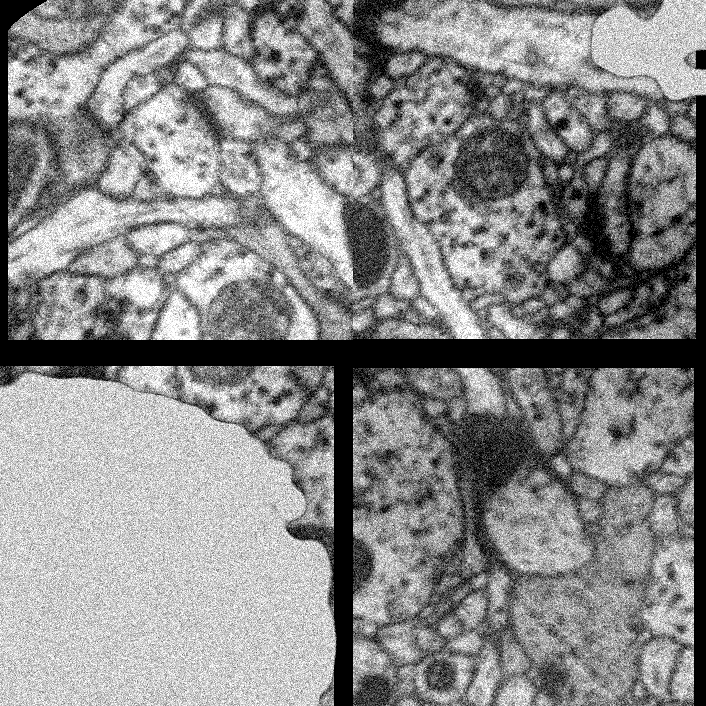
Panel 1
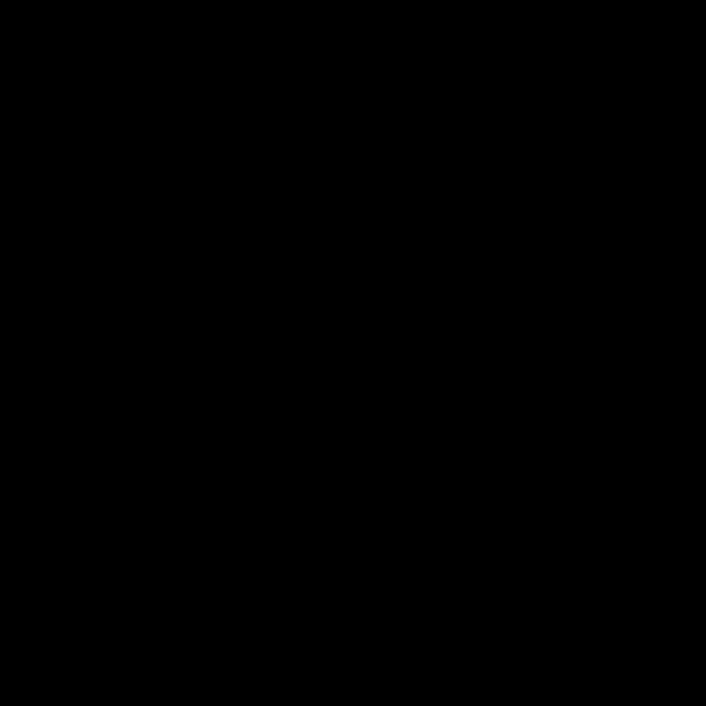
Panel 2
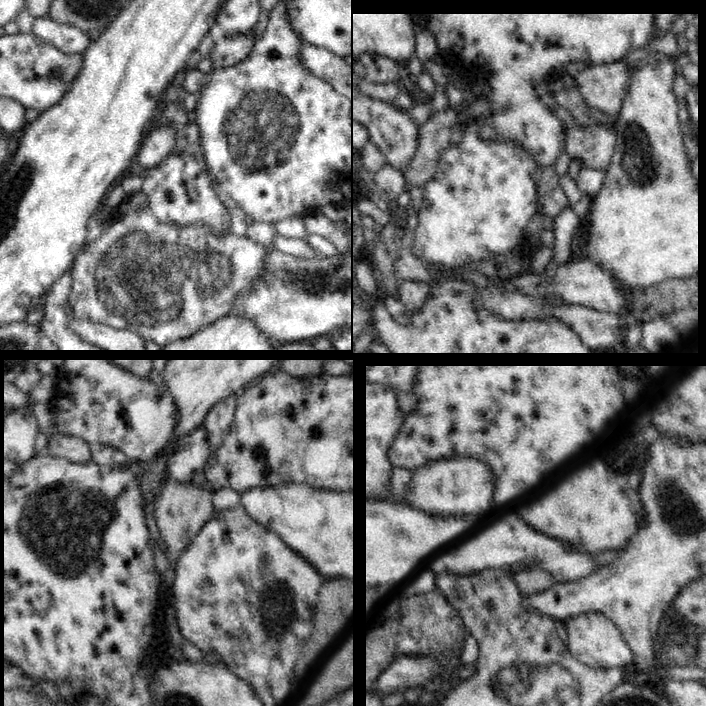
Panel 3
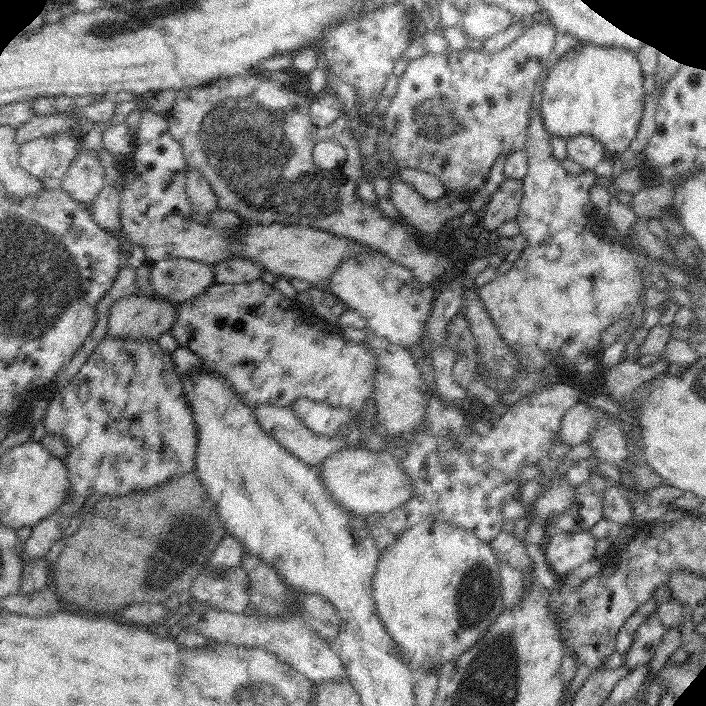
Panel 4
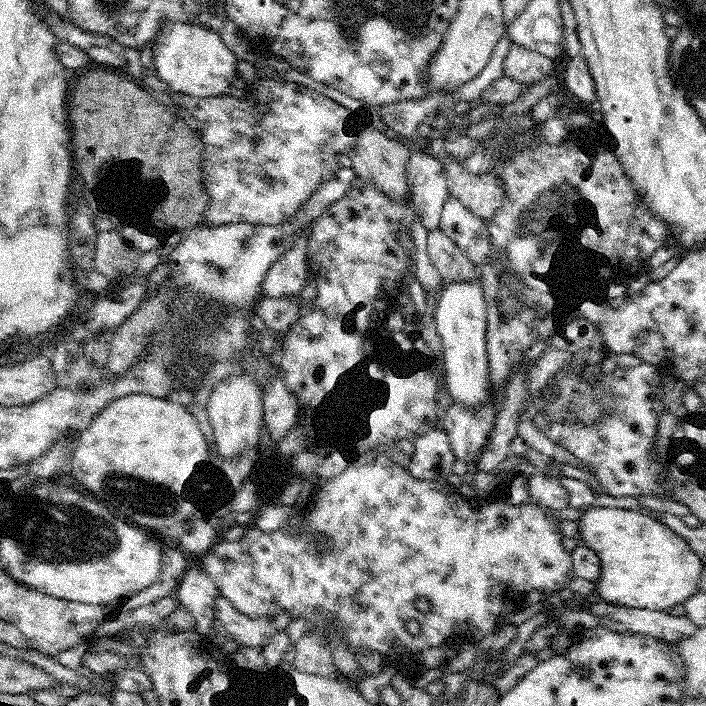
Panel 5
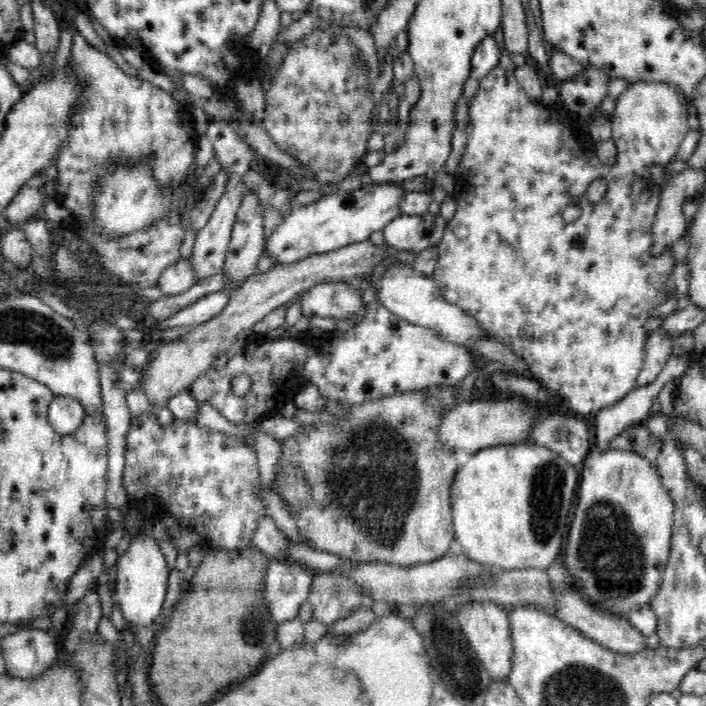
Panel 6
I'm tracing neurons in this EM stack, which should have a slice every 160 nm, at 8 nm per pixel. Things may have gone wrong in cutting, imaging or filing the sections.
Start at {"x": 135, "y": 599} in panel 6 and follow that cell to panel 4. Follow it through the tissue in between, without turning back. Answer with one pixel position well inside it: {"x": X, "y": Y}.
{"x": 28, "y": 485}

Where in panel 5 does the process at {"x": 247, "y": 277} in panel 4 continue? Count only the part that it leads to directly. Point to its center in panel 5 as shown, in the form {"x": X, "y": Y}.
{"x": 452, "y": 266}

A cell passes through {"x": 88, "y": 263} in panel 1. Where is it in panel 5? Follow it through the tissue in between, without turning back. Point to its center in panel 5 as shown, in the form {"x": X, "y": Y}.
{"x": 381, "y": 162}

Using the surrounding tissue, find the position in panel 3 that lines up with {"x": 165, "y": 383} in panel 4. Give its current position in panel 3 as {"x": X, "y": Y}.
{"x": 251, "y": 522}

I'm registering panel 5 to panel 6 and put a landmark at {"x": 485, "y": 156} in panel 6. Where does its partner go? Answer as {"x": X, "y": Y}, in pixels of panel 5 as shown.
{"x": 497, "y": 541}

